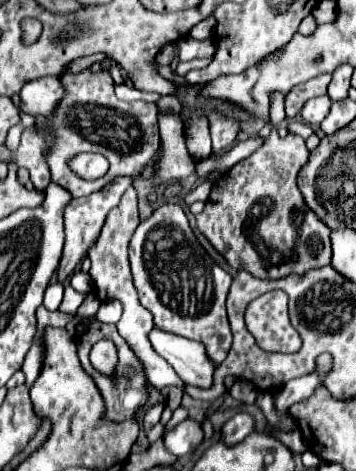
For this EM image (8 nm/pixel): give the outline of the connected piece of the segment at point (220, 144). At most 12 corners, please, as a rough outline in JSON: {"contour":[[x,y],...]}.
{"contour":[[217,113],[209,123],[213,153],[229,149],[237,137],[237,121]]}

